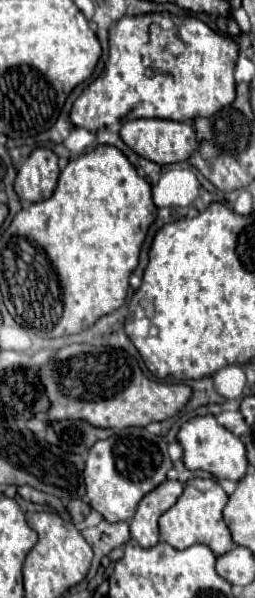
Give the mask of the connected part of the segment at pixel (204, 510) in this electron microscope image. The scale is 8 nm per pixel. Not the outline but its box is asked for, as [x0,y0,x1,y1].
[159,479,233,557]

